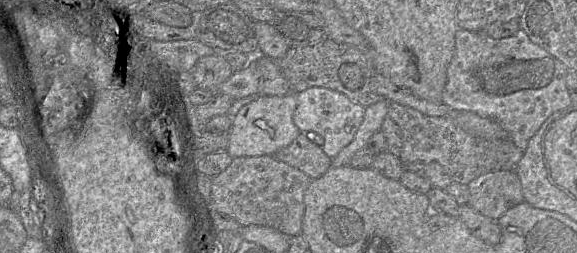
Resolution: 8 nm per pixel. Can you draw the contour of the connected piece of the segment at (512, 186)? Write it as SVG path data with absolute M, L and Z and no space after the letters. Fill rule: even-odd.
M515 170L483 174L469 184L469 205L482 215L498 220L506 211L524 201Z

